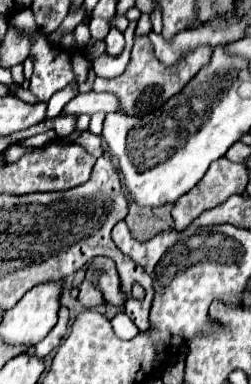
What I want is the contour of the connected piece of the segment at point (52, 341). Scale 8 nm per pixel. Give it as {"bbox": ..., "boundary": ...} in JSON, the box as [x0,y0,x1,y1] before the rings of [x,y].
{"bbox":[35,308,69,358],"boundary":[[[61,308],[61,310],[59,310],[59,322],[57,322],[55,328],[35,346],[35,354],[37,354],[39,358],[45,358],[51,350],[55,350],[55,348],[61,344],[61,340],[65,338],[67,328],[69,328],[69,310],[67,310],[67,308]]]}

